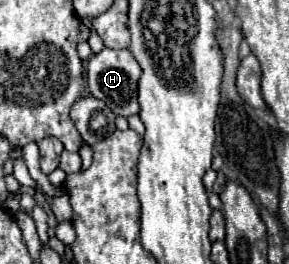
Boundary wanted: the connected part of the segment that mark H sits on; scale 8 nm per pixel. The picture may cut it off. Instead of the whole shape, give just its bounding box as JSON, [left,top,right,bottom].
[86,48,142,116]

